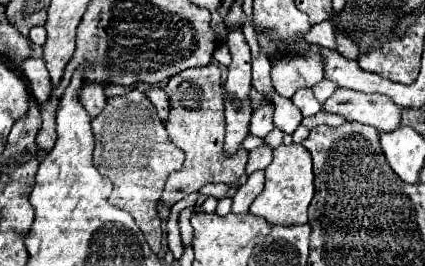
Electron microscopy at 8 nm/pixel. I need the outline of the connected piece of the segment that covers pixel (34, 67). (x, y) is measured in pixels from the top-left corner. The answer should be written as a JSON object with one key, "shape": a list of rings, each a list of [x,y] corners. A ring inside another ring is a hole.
{"shape":[[[30,57],[30,59],[22,59],[18,65],[20,65],[24,77],[28,79],[30,91],[36,97],[36,101],[46,103],[50,99],[50,91],[52,91],[46,63],[42,63],[42,59]]]}

